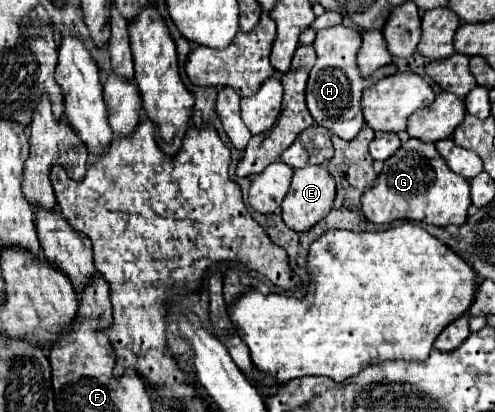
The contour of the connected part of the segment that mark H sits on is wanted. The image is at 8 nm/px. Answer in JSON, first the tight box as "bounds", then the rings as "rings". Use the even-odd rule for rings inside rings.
{"bounds":[307,26,397,140],"rings":[[[331,26],[331,28],[317,30],[313,48],[317,52],[317,62],[309,74],[307,108],[319,126],[331,130],[333,134],[337,134],[343,140],[355,138],[365,124],[363,114],[361,114],[361,104],[359,104],[361,92],[367,86],[375,84],[377,80],[389,76],[391,72],[397,72],[395,64],[393,64],[393,68],[391,66],[381,68],[371,78],[361,78],[361,74],[357,70],[357,62],[355,62],[357,50],[361,48],[361,34],[355,28],[347,28],[347,26]]]}

